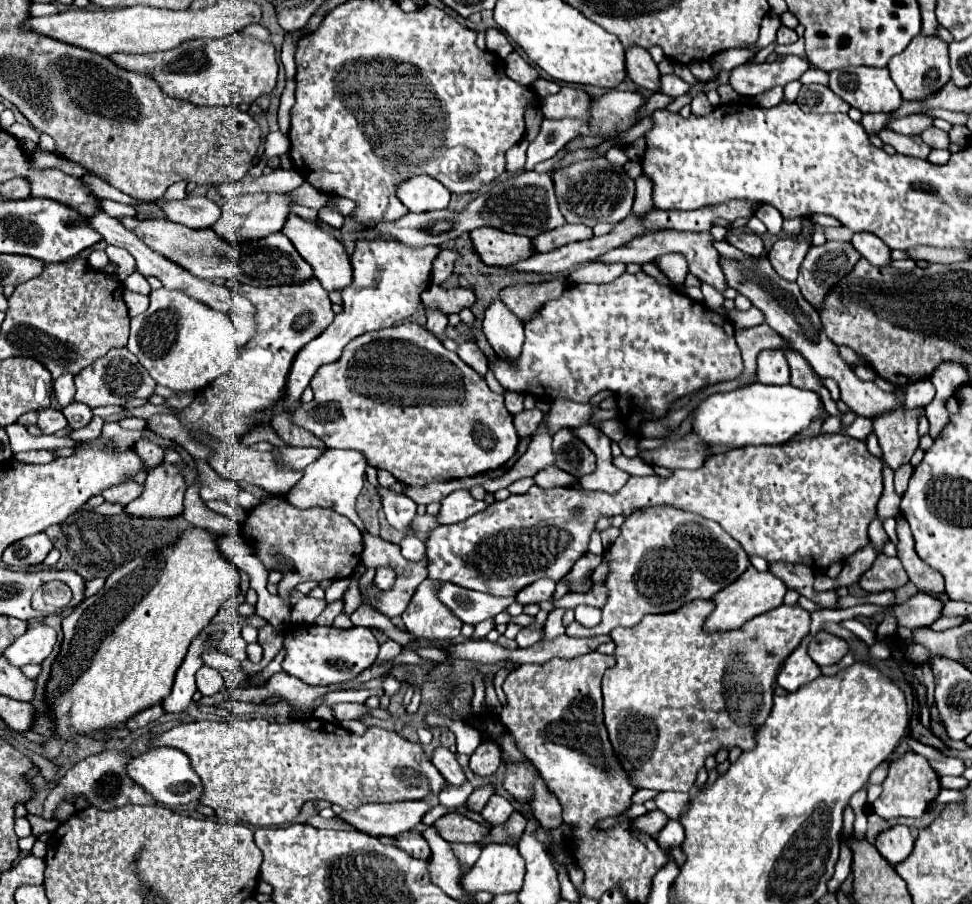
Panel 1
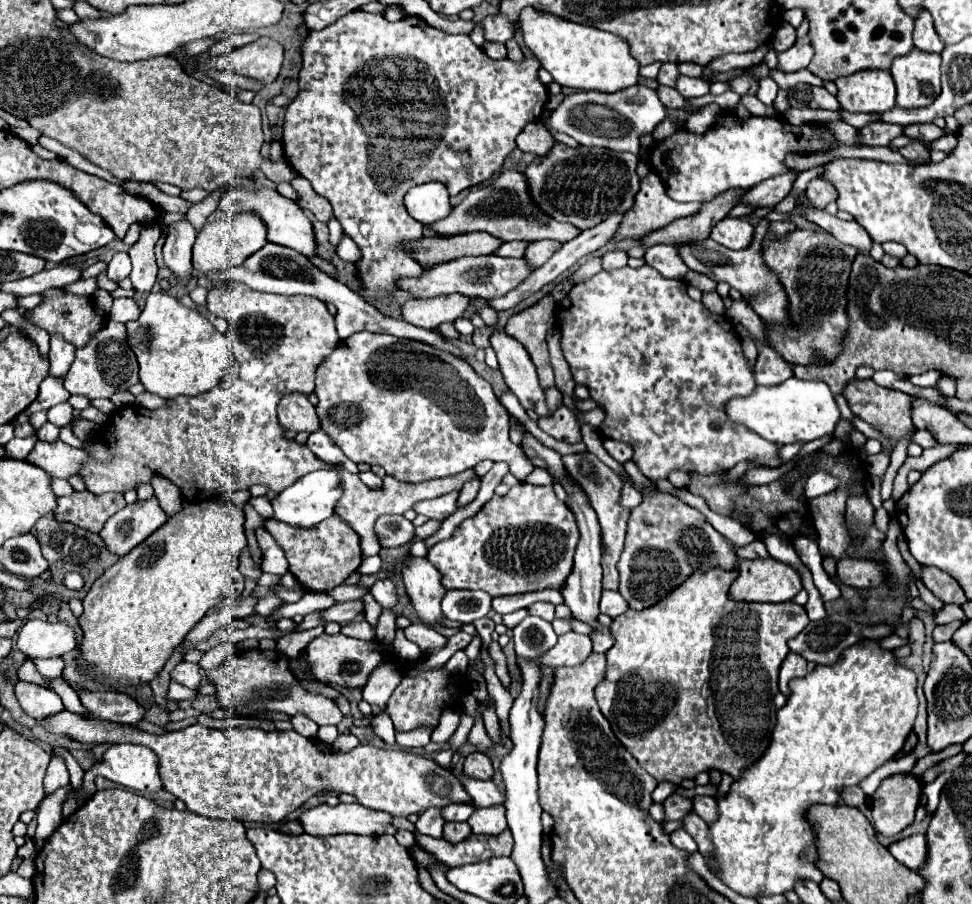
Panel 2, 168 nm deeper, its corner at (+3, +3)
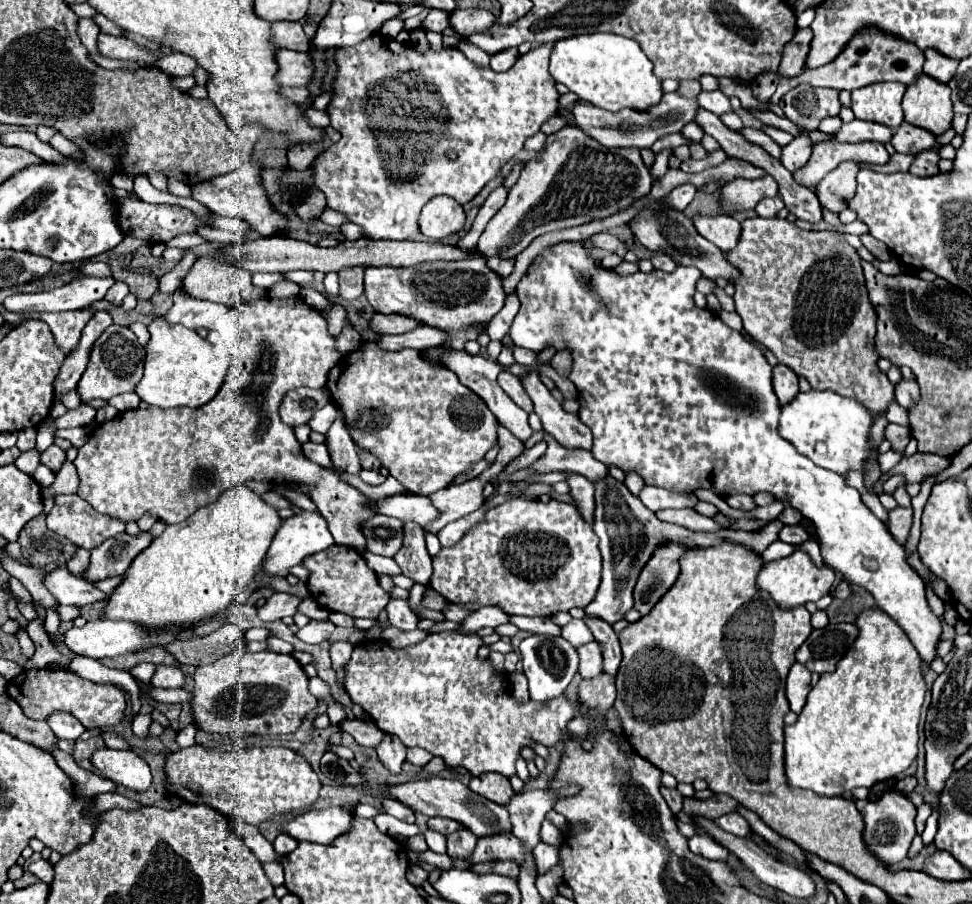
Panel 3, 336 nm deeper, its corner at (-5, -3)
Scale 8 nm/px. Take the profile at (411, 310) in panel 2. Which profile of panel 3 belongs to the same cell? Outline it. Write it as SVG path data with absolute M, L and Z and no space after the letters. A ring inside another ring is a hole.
M375 314L371 320L371 328L379 334L403 334L421 326L423 322L415 322L415 318L407 318L401 314Z

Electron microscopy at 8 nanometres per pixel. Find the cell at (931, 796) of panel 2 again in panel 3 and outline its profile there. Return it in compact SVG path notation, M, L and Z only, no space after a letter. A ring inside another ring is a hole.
M939 810L932 812L926 821L925 829L922 833L922 839L924 845L929 845L933 842L935 834L938 828L938 819L940 816Z

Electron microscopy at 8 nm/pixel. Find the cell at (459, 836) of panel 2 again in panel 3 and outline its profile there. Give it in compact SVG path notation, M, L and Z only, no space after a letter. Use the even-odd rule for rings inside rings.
M459 830L447 836L447 854L451 858L469 858L475 850L477 838L471 830Z

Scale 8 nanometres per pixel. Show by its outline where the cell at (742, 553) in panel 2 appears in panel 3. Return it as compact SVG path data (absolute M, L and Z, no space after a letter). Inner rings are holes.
M613 476L599 478L593 484L595 484L595 504L597 504L593 530L601 540L599 550L603 556L603 578L601 578L601 586L597 590L595 600L585 608L585 612L591 616L603 618L609 624L615 624L617 620L623 618L623 614L629 608L633 608L633 586L637 582L637 576L659 544L673 540L673 542L683 542L687 546L695 544L699 548L709 548L723 542L731 542L731 544L741 544L755 554L763 554L763 550L773 540L777 540L777 534L783 528L779 520L773 520L759 532L743 532L743 530L731 530L731 528L717 530L717 532L691 532L683 526L661 522L655 516L655 512L651 512L635 494L627 490L623 482L615 480Z

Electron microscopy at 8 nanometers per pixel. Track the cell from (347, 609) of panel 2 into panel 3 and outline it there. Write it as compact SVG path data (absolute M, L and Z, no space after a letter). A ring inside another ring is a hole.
M311 620L305 628L297 630L297 636L299 636L303 642L319 644L319 642L329 640L329 636L331 636L331 632L333 632L335 628L337 628L337 626L335 626L331 620Z

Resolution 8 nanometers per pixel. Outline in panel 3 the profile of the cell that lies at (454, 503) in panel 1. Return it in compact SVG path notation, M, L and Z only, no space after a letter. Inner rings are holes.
M415 494L389 496L375 502L373 506L379 510L379 514L393 516L403 522L417 522L419 526L427 526L429 522L441 516L441 512L435 506L431 506L431 500L427 496L415 496Z

